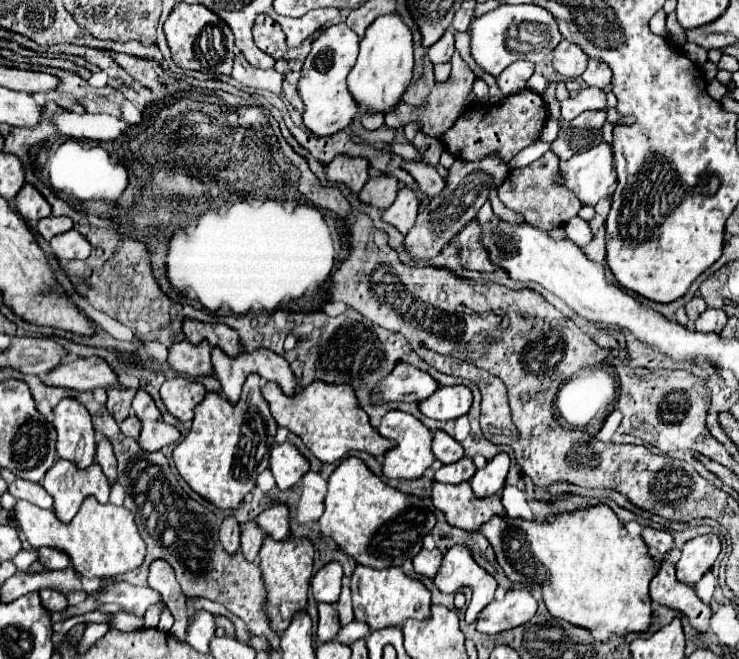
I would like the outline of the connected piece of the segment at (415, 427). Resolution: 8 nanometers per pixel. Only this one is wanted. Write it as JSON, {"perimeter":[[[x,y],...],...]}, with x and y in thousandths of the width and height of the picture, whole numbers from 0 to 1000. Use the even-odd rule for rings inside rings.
{"perimeter":[[[528,622],[517,634],[512,656],[522,665],[536,668],[536,677],[517,692],[517,716],[522,725],[549,725],[549,728],[568,725],[576,716],[576,710],[587,701],[587,689],[582,680],[585,656],[563,631],[544,625],[544,622]]]}

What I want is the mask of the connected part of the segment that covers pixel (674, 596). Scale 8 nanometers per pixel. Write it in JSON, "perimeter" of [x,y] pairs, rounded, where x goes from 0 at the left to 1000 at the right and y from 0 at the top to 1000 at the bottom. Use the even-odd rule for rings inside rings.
{"perimeter":[[[893,850],[893,862],[880,883],[880,907],[890,917],[926,929],[939,956],[955,959],[963,935],[961,920],[953,917],[931,886],[917,883],[912,856],[904,850]]]}

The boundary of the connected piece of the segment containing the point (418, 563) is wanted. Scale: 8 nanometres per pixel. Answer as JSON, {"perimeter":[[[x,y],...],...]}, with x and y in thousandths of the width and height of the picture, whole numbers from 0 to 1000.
{"perimeter":[[[571,832],[571,835],[560,844],[560,850],[558,850],[560,865],[563,865],[566,871],[579,874],[579,877],[587,877],[587,874],[590,874],[590,868],[593,868],[593,862],[595,862],[595,853],[598,853],[598,838],[595,838],[593,832],[585,832],[585,835]]]}

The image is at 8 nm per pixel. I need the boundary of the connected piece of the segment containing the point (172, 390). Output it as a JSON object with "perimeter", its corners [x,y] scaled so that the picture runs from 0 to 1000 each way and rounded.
{"perimeter":[[[227,574],[219,589],[217,589],[217,601],[225,613],[225,619],[244,634],[246,640],[260,637],[260,622],[265,616],[265,610],[271,610],[271,604],[276,604],[279,589],[276,583],[257,577],[257,574]]]}

